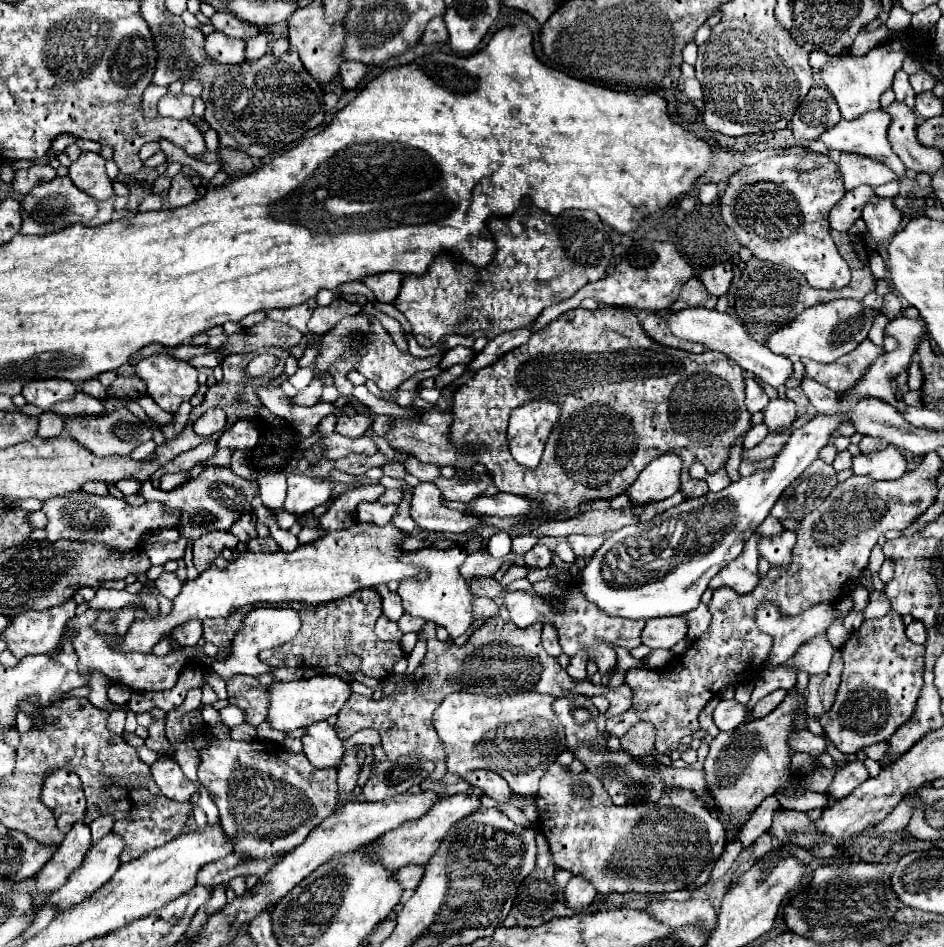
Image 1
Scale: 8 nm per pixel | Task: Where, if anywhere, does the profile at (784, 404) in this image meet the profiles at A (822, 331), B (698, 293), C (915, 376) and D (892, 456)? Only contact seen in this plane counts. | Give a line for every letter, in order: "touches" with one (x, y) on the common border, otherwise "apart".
A: apart
B: apart
C: apart
D: apart

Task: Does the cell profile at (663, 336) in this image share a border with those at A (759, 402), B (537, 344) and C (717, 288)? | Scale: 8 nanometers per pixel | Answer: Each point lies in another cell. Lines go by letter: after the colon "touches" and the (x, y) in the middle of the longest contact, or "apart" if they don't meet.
A: apart
B: touches (661, 343)
C: apart

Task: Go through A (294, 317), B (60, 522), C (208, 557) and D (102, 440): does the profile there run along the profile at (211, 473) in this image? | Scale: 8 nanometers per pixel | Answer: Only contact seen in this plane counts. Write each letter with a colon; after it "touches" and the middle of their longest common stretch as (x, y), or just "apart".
A: apart
B: touches (171, 510)
C: touches (209, 533)
D: apart

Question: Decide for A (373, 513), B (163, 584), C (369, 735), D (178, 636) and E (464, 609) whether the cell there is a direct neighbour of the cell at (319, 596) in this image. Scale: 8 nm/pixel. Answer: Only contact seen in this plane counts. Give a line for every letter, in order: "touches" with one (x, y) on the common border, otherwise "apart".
A: touches (373, 523)
B: touches (180, 591)
C: apart
D: touches (182, 623)
E: touches (414, 579)

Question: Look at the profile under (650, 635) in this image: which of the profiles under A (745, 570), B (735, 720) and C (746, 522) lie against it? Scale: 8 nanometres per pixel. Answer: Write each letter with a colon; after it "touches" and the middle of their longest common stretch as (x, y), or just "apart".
A: apart
B: apart
C: touches (664, 616)

